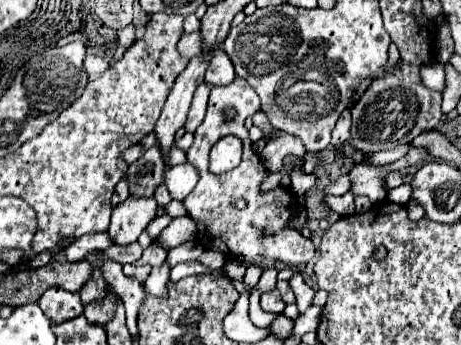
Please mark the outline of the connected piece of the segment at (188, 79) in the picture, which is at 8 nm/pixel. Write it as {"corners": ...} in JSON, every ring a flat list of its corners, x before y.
{"corners":[[200,53,198,57,190,59,184,73,178,75,178,79,176,79,176,83,174,83,170,95,168,95,168,101,162,109,162,115,160,115,160,119,156,121,156,127,154,127,154,131,158,135,158,145,162,149,162,155,168,153,168,149,174,143,176,131,186,123,194,91,200,83,204,83,204,71,206,71,210,59,212,59,212,55]]}

